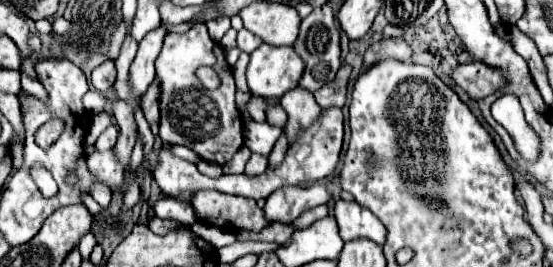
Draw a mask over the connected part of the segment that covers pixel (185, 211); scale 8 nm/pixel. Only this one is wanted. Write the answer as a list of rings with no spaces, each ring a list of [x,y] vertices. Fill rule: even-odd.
[[[171,197],[157,201],[153,205],[153,213],[161,219],[173,219],[173,221],[183,223],[183,225],[193,225],[197,221],[191,203],[181,201],[181,199],[171,199]]]

